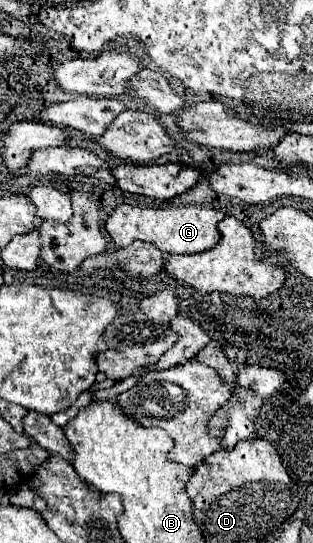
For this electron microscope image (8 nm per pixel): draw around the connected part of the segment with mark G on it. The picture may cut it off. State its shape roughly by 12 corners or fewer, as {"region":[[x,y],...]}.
{"region":[[118,205],[106,231],[118,247],[200,253],[220,241],[222,211]]}

